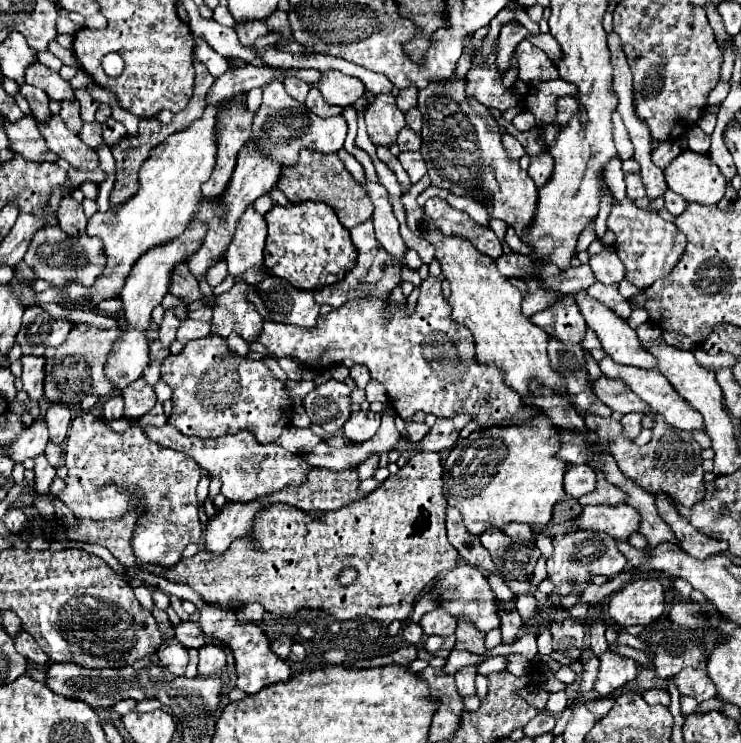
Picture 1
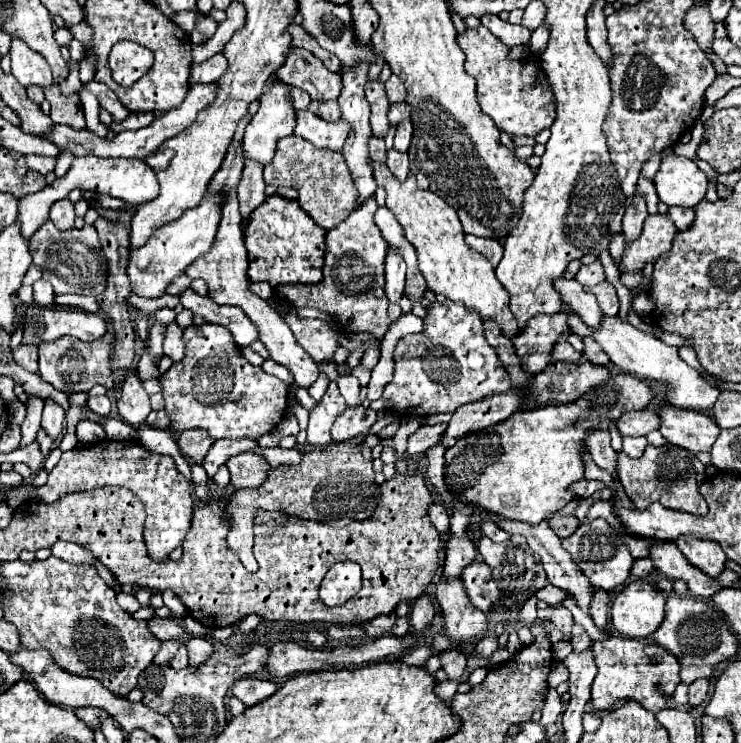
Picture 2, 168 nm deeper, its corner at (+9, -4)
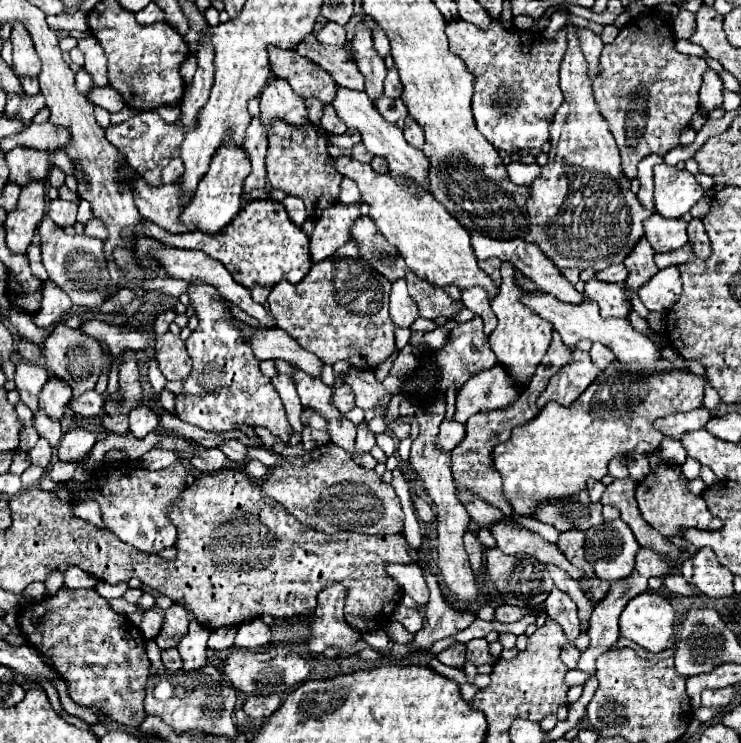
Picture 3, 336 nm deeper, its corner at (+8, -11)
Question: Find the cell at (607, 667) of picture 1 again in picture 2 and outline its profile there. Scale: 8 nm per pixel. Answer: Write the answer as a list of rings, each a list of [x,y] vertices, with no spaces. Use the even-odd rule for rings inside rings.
[[[611,635],[605,641],[595,641],[593,653],[599,669],[591,687],[593,709],[607,711],[613,709],[617,701],[635,701],[641,707],[649,709],[653,715],[657,715],[661,709],[669,707],[667,699],[663,699],[663,693],[671,697],[675,687],[681,683],[679,663],[671,651],[645,639],[639,641],[639,639]]]

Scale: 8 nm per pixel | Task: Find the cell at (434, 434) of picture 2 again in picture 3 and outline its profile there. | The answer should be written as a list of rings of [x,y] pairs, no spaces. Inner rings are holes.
[[[444,420],[440,424],[440,432],[436,436],[436,446],[442,450],[452,450],[464,438],[464,424],[456,420]]]

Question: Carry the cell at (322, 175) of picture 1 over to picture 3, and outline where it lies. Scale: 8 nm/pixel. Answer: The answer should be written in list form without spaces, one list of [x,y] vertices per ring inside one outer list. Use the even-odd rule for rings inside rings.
[[[276,120],[276,124],[270,128],[268,140],[270,144],[266,154],[266,170],[272,188],[302,198],[310,220],[318,220],[326,208],[338,204],[342,174],[332,166],[330,144],[324,132],[312,124],[304,128],[288,128],[288,124]]]

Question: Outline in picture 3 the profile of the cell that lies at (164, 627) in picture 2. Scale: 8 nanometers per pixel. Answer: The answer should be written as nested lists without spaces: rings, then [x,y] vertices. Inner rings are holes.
[[[146,610],[146,612],[142,614],[142,622],[140,622],[138,628],[140,628],[144,640],[150,642],[150,640],[154,640],[154,638],[160,634],[162,624],[164,624],[164,620],[162,620],[160,612],[156,612],[156,610]]]

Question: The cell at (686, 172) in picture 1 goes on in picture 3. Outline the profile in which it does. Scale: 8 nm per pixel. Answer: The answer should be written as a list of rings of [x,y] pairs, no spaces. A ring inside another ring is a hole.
[[[668,164],[654,168],[654,206],[660,216],[680,218],[704,196],[704,188],[688,170],[678,170]]]

